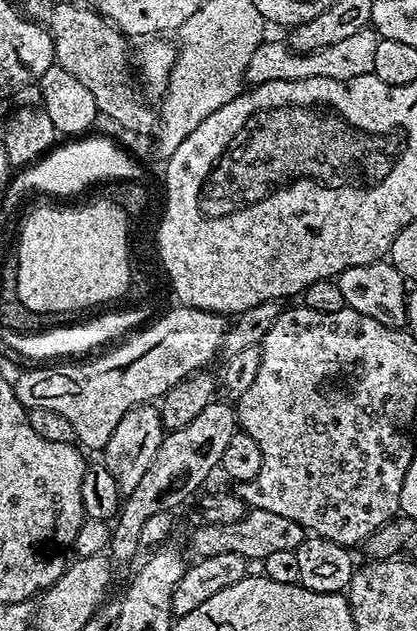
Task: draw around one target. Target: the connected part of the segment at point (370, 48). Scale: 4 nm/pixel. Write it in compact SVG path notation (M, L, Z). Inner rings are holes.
M369 28L362 32L354 32L346 40L338 44L330 44L330 48L322 48L318 52L298 54L293 52L283 41L265 40L250 56L250 64L246 75L252 84L273 82L279 78L333 78L334 80L350 80L354 76L366 76L374 68L374 52L378 49L380 38L375 30Z

